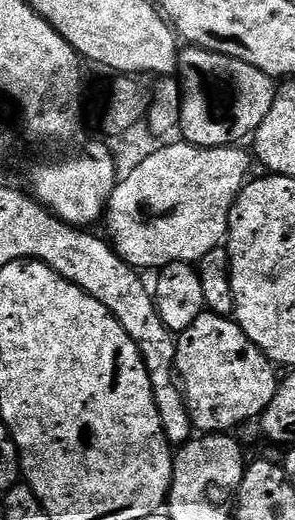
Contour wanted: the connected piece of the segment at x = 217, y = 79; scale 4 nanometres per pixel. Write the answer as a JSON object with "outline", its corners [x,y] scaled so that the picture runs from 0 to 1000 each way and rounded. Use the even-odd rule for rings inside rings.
{"outline":[[[631,90],[607,100],[600,146],[617,167],[614,269],[634,279],[675,279],[685,287],[763,287],[803,281],[820,269],[858,265],[881,237],[908,229],[936,177],[932,150],[797,110],[722,102],[712,94]]]}

